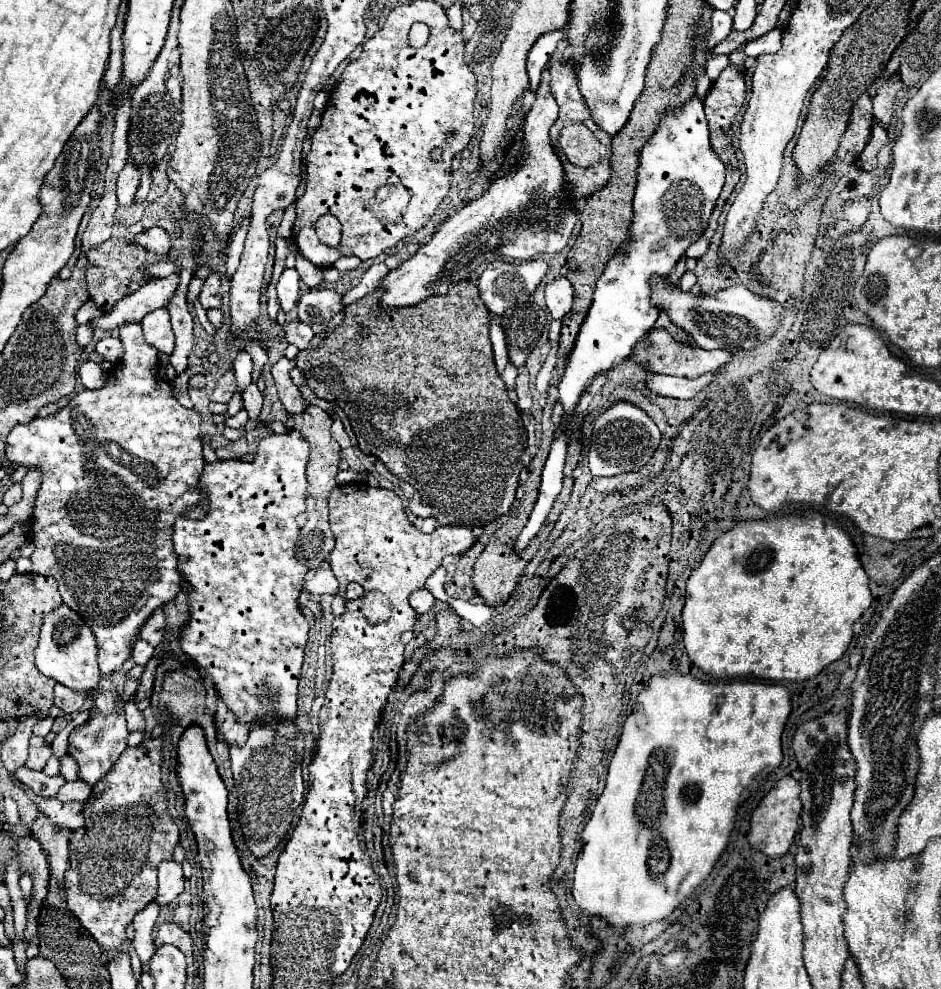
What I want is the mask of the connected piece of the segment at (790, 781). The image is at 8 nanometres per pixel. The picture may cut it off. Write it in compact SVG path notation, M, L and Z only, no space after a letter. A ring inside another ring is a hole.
M785 776L781 778L771 790L769 794L761 800L761 804L755 808L753 816L751 816L751 828L749 828L749 842L753 848L763 850L767 856L777 858L789 852L797 828L799 828L799 816L801 816L801 800L799 800L799 792L801 792L801 784L793 778L793 776Z

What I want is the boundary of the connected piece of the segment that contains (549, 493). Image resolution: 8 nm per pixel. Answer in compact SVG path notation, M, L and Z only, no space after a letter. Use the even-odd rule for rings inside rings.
M695 96L691 102L687 102L685 106L681 106L679 110L667 112L667 118L663 118L663 122L659 124L659 130L651 136L651 142L647 142L647 146L641 150L639 156L639 178L637 178L637 190L635 190L635 198L633 198L633 220L631 220L631 236L627 242L621 244L621 248L617 250L615 258L611 258L611 262L607 262L603 274L596 282L594 292L594 300L581 324L581 330L577 334L575 346L571 348L571 352L565 358L565 370L561 374L561 380L555 384L557 388L557 398L559 404L563 406L563 422L561 422L561 434L559 438L553 440L549 458L545 462L543 474L541 474L541 488L539 488L539 498L535 502L535 508L525 524L525 528L521 530L513 554L519 554L523 548L527 548L527 544L535 538L535 534L539 532L541 524L545 522L555 498L559 496L561 488L563 488L563 468L565 468L565 458L567 458L567 446L569 446L569 428L573 426L573 412L577 408L577 404L581 402L587 386L599 376L609 372L613 366L621 364L637 346L637 342L649 334L657 322L659 316L659 308L655 304L651 304L651 286L649 286L649 278L651 276L661 276L661 278L669 278L671 270L675 268L675 264L681 260L681 256L687 252L687 248L699 240L699 236L703 234L707 220L713 212L713 206L721 194L721 188L725 184L725 166L723 162L715 156L715 152L711 150L709 144L709 128L707 128L707 120L705 120L705 112L703 112L703 102Z

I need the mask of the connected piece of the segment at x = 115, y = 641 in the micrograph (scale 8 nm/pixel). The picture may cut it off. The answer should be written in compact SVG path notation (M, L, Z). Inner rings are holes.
M129 324L119 330L119 338L127 354L115 370L109 372L103 388L81 390L55 414L35 418L29 424L19 424L7 438L7 462L17 462L27 466L27 470L37 468L41 472L41 488L37 492L29 524L31 542L35 544L35 552L31 556L33 572L53 576L57 580L63 602L87 622L99 648L97 660L101 682L95 688L95 706L91 708L89 720L69 736L69 754L79 764L79 778L93 786L103 778L103 774L107 774L107 770L111 770L119 754L127 748L129 736L121 700L109 680L111 672L119 670L129 658L131 646L139 638L139 626L155 608L163 606L179 592L181 574L177 570L177 554L173 552L171 540L175 516L195 514L195 518L201 518L207 508L205 504L203 510L191 508L195 502L203 500L197 484L205 466L203 444L199 440L201 416L193 408L179 406L169 382L159 378L155 370L157 352L143 340L141 326Z

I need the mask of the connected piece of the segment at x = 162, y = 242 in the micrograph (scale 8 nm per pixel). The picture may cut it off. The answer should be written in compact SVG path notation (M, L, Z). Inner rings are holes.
M153 226L153 228L137 234L135 244L149 250L149 252L155 252L157 256L165 256L169 252L169 248L171 248L169 234L159 226Z

